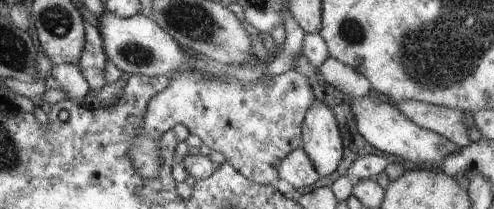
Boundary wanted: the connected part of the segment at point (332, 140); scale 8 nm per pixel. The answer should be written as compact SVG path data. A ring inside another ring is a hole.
M314 100L302 124L301 148L321 176L336 171L343 158L343 141L336 116L322 100Z

